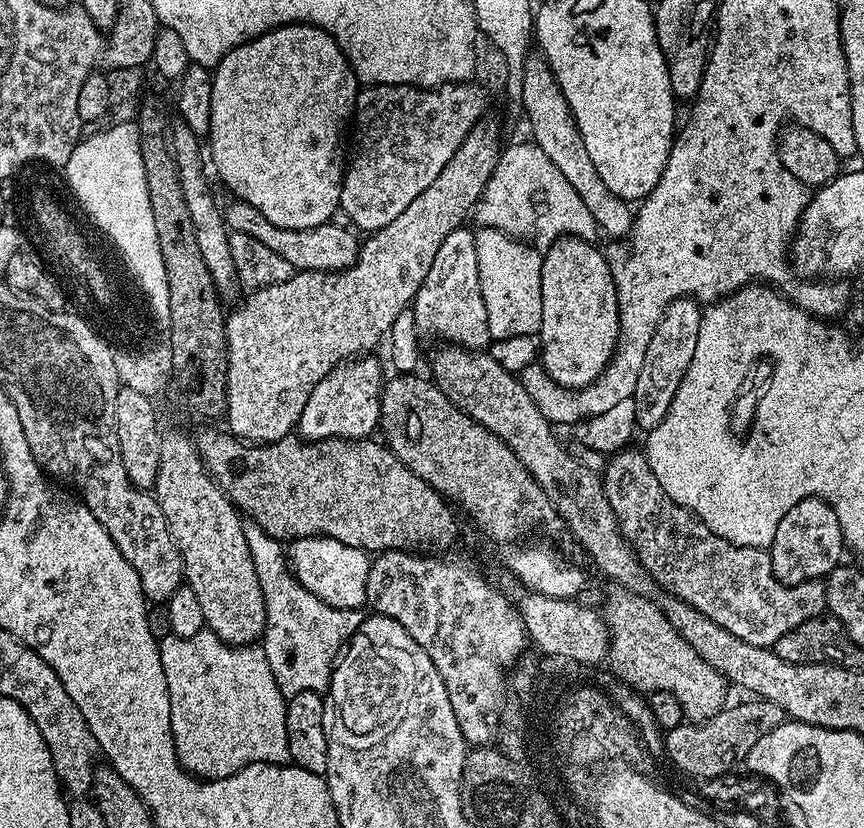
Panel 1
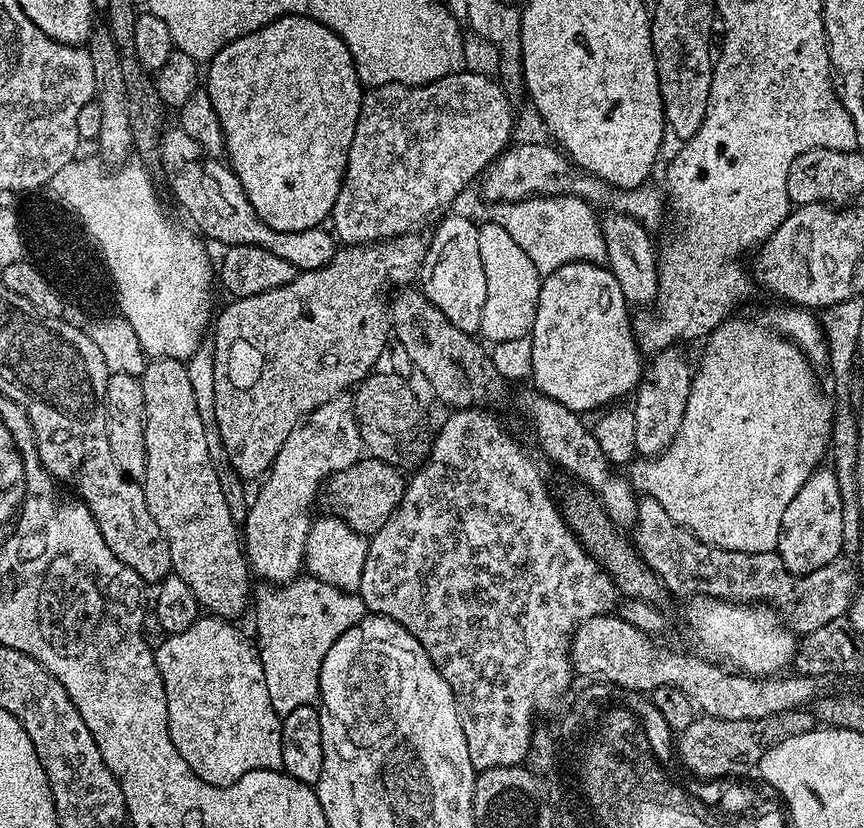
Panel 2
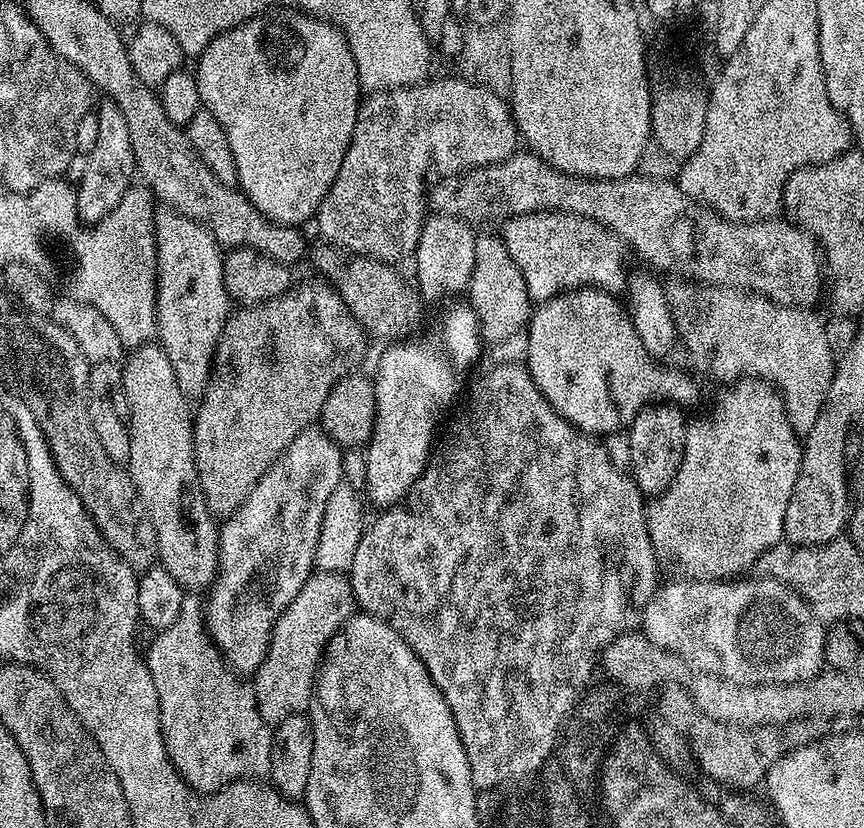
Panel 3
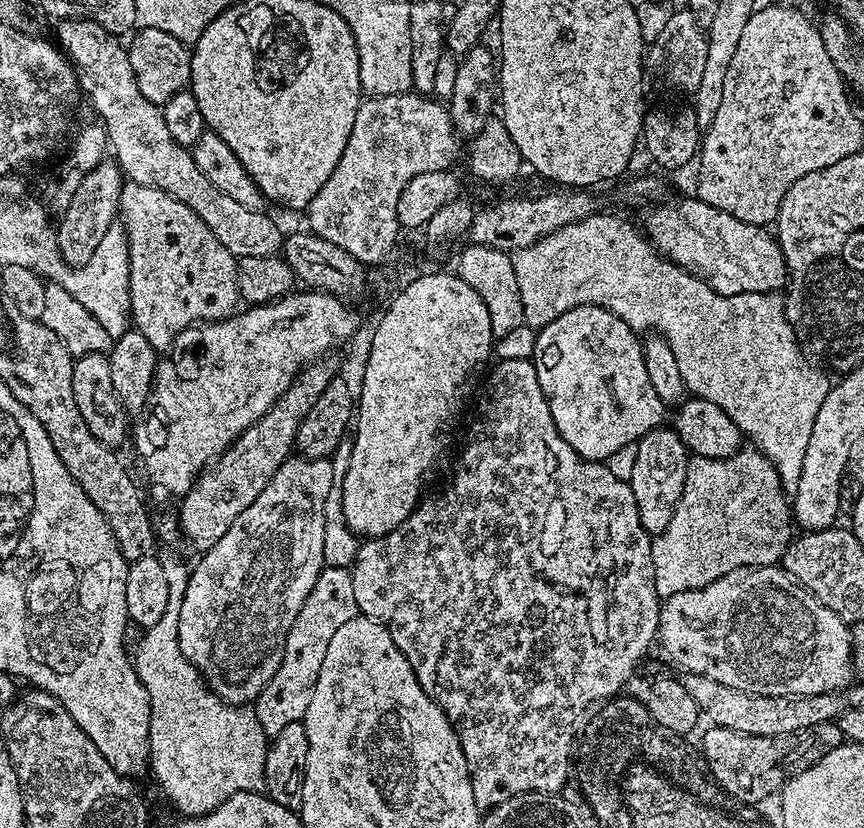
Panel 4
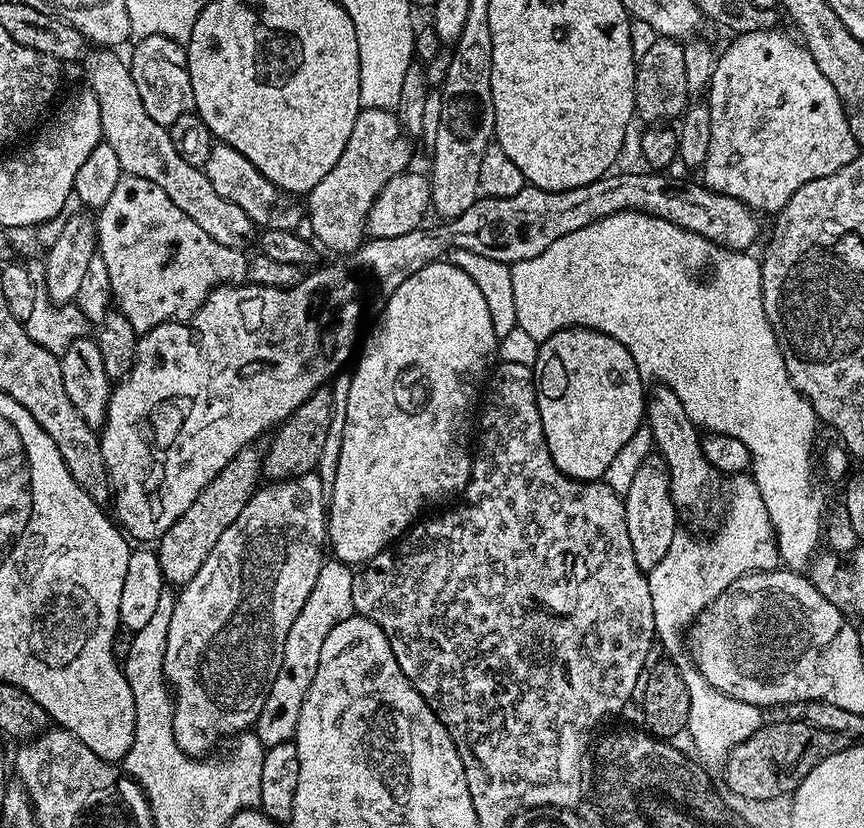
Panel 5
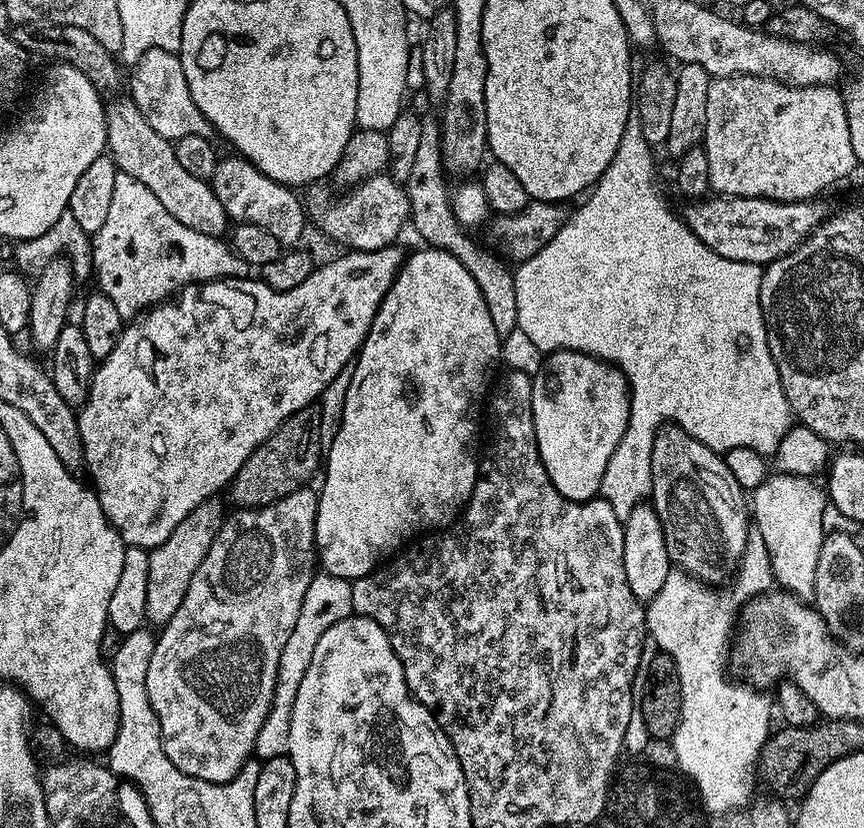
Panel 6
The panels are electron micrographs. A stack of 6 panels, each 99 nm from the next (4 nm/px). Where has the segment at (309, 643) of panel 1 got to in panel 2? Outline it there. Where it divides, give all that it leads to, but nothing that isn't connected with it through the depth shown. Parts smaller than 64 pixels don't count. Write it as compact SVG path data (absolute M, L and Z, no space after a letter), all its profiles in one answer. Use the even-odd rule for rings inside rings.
M307 574L301 575L299 578L292 580L288 584L281 584L279 586L264 586L260 593L255 593L254 608L256 604L256 636L258 641L258 651L260 653L260 661L262 662L262 670L266 674L266 690L270 694L270 702L274 706L276 715L283 718L290 714L292 710L298 707L306 707L308 705L315 705L320 694L320 671L322 670L322 662L326 658L326 650L330 650L330 646L334 646L334 642L338 642L338 638L346 630L350 630L350 626L354 626L359 620L364 619L366 609L364 607L364 600L357 593L344 592L340 588L330 586L326 582L322 582L316 576Z

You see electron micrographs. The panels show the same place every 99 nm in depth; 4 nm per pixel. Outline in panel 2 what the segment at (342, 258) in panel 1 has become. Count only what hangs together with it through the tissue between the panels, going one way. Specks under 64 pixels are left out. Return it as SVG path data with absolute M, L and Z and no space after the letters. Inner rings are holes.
M179 126L169 127L160 137L158 161L172 196L181 204L182 212L196 224L196 231L209 241L217 240L220 246L253 244L286 258L300 272L309 272L326 266L338 247L331 231L323 227L307 228L301 232L279 232L262 222L246 194L242 182L232 173L223 159L207 156Z

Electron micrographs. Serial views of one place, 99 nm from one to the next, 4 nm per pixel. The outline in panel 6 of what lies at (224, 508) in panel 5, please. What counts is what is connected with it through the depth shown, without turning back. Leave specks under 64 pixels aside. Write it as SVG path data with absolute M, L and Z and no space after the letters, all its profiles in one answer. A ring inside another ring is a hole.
M218 499L203 500L193 512L182 518L182 522L178 522L178 526L174 526L174 534L170 534L166 542L148 552L150 578L147 579L146 588L146 618L151 625L168 624L170 618L174 618L174 610L182 606L182 598L190 586L190 578L194 578L194 570L202 566L202 558L206 558L214 538L224 525L226 511L223 502Z

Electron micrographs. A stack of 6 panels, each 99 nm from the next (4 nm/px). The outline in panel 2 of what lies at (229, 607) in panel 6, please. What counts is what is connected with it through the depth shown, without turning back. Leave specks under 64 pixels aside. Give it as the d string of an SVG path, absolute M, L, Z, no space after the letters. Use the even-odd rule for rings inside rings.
M341 394L318 406L298 427L288 435L282 450L278 450L276 460L263 477L264 485L260 493L252 500L248 508L248 517L242 520L242 543L244 554L248 557L248 566L272 586L288 584L301 575L304 568L304 547L308 531L314 519L313 513L308 513L316 495L321 495L322 485L336 472L350 467L361 459L362 445L360 431L356 425L356 411L352 408L352 400Z

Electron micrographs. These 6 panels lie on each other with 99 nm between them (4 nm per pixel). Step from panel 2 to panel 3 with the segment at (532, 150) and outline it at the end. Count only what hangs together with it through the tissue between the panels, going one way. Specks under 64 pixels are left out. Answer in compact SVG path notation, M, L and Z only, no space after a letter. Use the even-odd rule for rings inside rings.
M518 150L502 162L461 172L458 177L460 208L454 208L452 214L461 220L478 224L478 221L482 222L494 218L504 220L510 216L523 216L532 212L572 213L607 228L613 235L620 237L625 245L630 248L632 246L639 256L650 265L666 272L673 272L673 274L679 273L680 208L691 203L691 200L673 179L670 181L654 176L640 175L633 174L622 179L598 179L596 177L570 175L550 166L547 160L530 150Z

